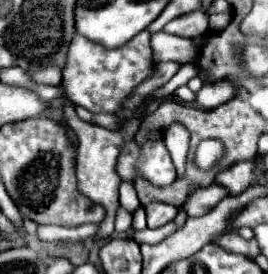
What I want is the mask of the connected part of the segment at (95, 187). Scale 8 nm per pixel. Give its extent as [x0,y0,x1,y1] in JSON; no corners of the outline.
[62,97,140,240]

